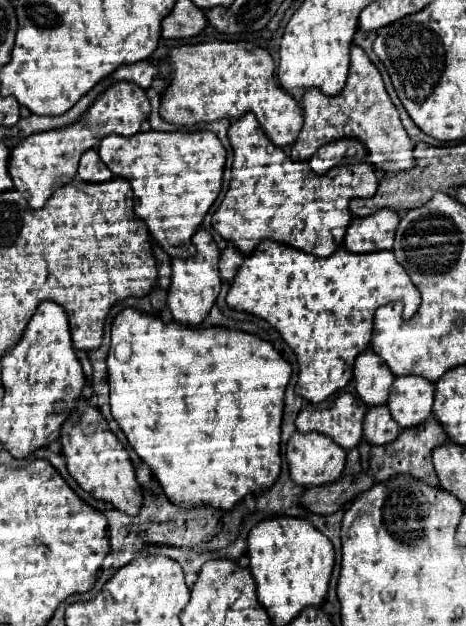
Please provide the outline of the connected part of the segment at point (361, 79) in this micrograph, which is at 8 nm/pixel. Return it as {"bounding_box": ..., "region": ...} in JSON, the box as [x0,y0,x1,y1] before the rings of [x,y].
{"bounding_box":[291,45,415,173],"region":[[[359,45],[351,47],[351,67],[347,75],[347,83],[341,89],[339,95],[329,97],[323,95],[317,87],[311,87],[303,95],[303,129],[297,137],[297,141],[291,145],[291,159],[295,161],[307,161],[313,157],[313,153],[333,141],[343,137],[357,137],[365,143],[369,151],[369,163],[375,163],[387,173],[397,173],[413,167],[413,147],[415,143],[407,137],[405,127],[401,125],[399,111],[391,103],[383,77],[379,69],[371,63],[371,59],[365,55],[365,51]]]}

